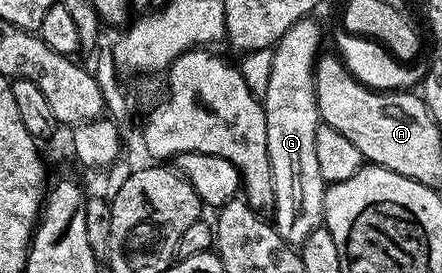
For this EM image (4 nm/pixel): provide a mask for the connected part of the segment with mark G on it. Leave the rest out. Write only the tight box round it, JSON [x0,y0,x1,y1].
[261,17,327,248]

